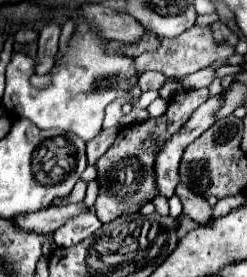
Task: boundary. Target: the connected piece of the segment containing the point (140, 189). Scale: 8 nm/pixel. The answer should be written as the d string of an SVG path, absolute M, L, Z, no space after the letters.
M208 88L200 90L184 90L170 98L166 114L160 118L148 118L146 122L138 122L132 126L124 126L118 132L116 142L108 148L108 152L96 162L98 168L98 182L100 182L100 196L96 200L96 214L102 222L110 222L122 214L138 212L146 202L156 196L156 184L152 178L152 164L154 156L174 132L188 120L188 116L208 98Z

